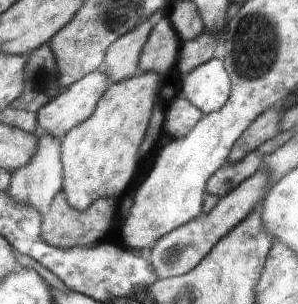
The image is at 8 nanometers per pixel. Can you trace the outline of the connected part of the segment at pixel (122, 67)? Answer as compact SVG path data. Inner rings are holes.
M146 21L133 32L120 37L109 49L106 49L105 60L100 71L108 77L111 84L128 81L136 75L140 67L141 54L144 52L146 41L153 32L154 23Z

